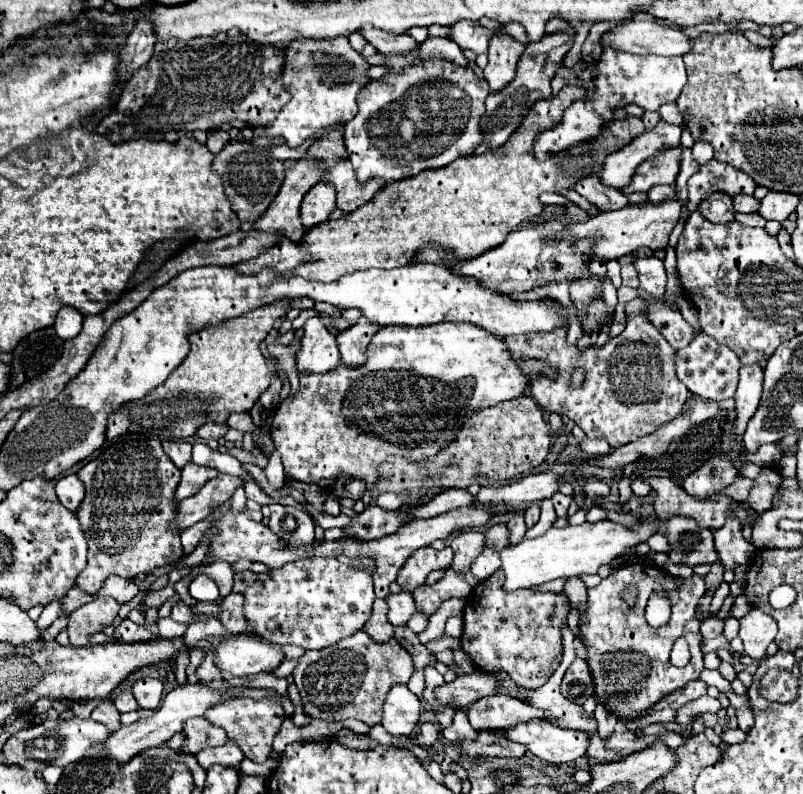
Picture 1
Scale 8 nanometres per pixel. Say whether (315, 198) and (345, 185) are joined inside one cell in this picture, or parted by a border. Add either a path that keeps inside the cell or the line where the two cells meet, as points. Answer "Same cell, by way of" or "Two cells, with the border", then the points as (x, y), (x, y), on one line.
Two cells, with the border (322, 180), (331, 183), (335, 187), (337, 193), (337, 207)

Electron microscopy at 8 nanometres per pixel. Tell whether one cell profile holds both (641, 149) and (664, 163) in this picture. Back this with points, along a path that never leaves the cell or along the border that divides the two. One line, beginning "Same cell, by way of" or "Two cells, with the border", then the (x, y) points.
Two cells, with the border (619, 190), (630, 184), (636, 169), (646, 159), (655, 157), (666, 149), (675, 149), (680, 146)

